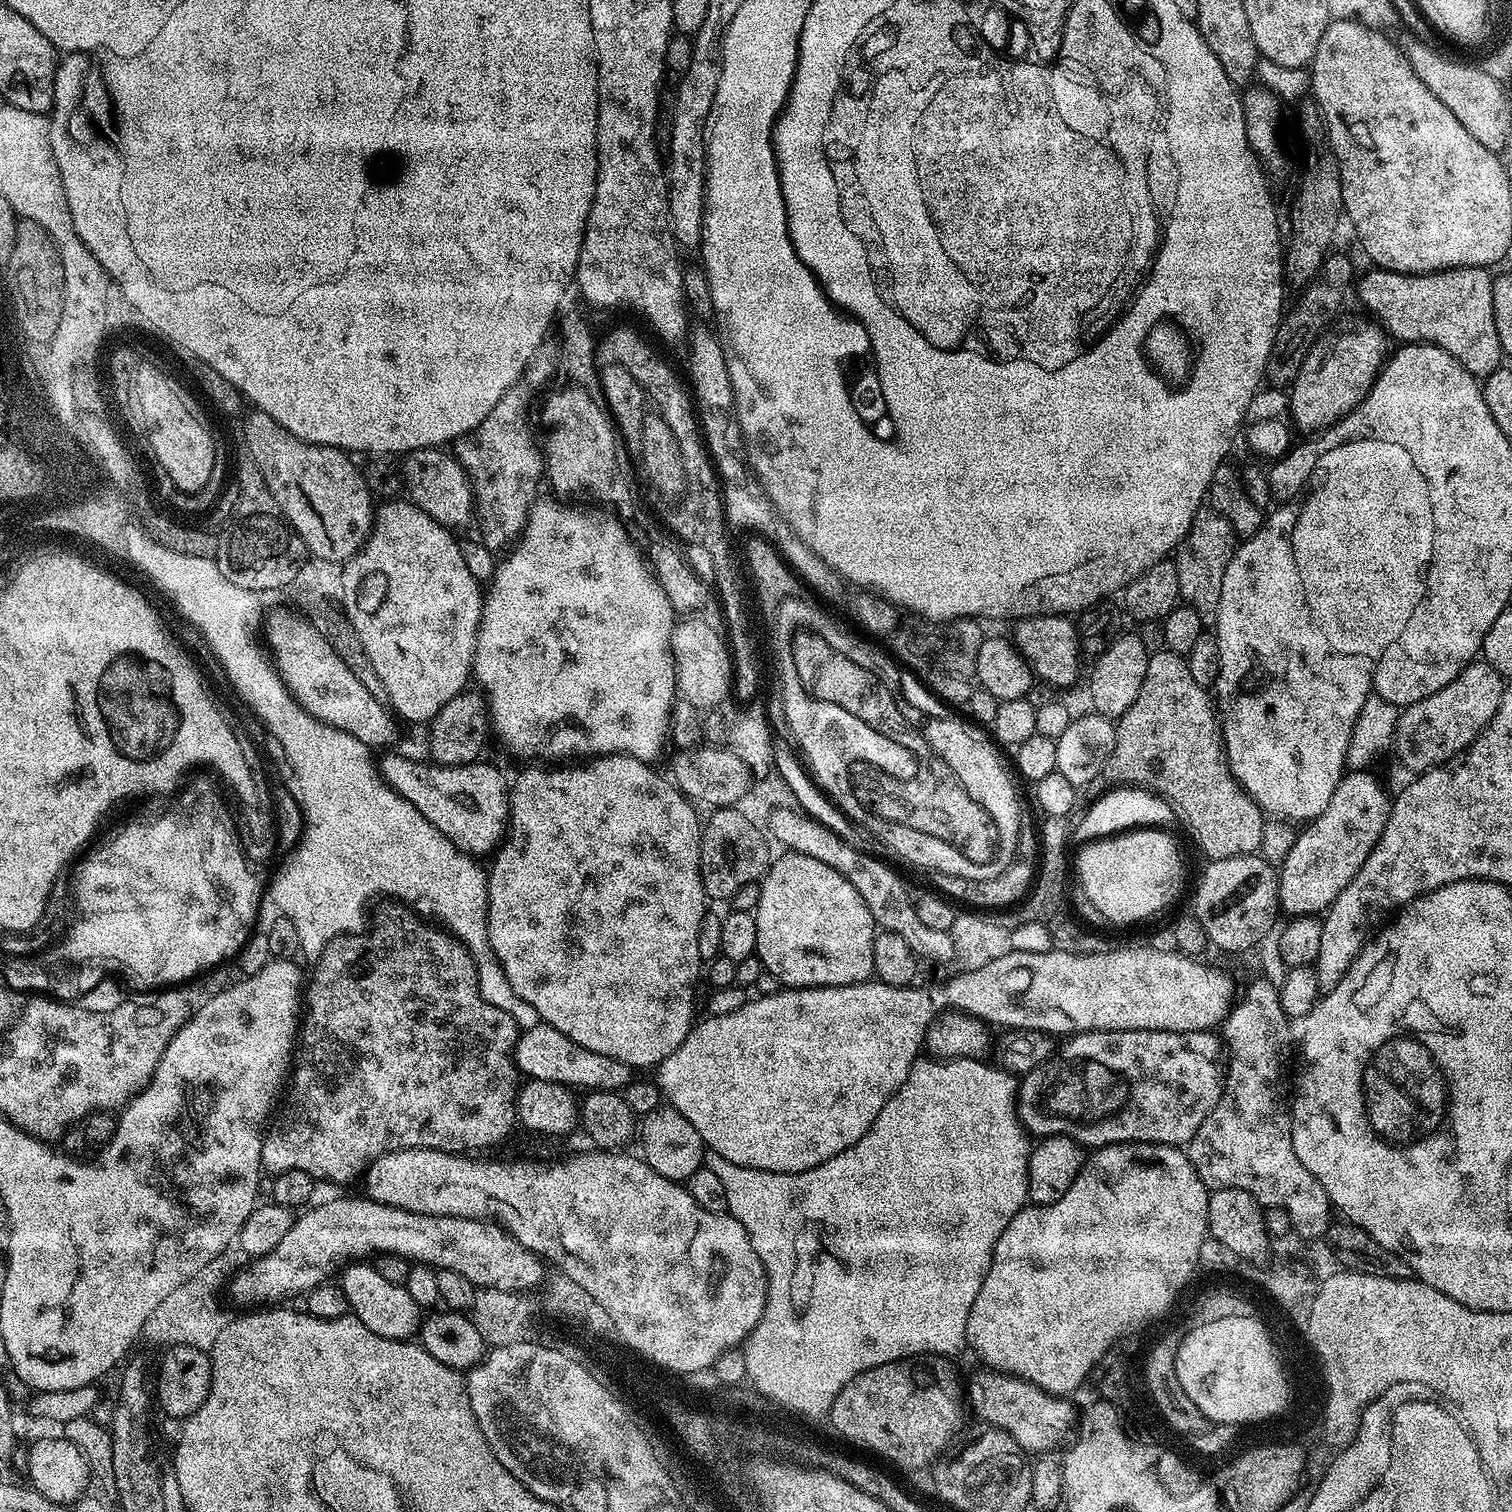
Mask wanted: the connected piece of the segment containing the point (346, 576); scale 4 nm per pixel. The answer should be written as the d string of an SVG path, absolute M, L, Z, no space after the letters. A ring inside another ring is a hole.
M388 498L381 504L384 505L381 508L379 505L375 509L372 533L368 536L367 543L359 552L356 552L355 555L343 563L344 615L352 623L362 646L365 647L370 662L374 666L374 670L377 671L378 678L382 680L386 693L389 694L389 705L394 709L395 715L400 718L405 716L408 720L431 722L438 714L438 710L442 710L442 706L446 706L446 702L450 702L450 698L454 698L460 692L465 691L467 684L464 683L467 682L468 676L470 680L473 675L476 658L476 636L480 632L480 614L484 611L482 584L475 580L474 575L470 574L470 569L466 566L466 561L462 556L461 541L452 537L455 536L453 529L443 528L441 524L434 522L434 518L430 518L430 514L426 514L418 505L407 498Z

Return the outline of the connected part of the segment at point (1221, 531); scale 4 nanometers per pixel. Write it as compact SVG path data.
M1204 506L1197 512L1190 530L1174 553L1181 601L1195 610L1206 626L1216 623L1218 602L1222 598L1222 578L1226 575L1226 566L1237 547L1237 534L1227 518L1212 507Z

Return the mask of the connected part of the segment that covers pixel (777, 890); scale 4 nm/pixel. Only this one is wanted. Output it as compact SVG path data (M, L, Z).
M785 851L771 861L762 877L758 906L754 910L758 922L759 956L764 971L774 974L781 985L790 988L833 988L847 984L863 984L873 979L874 938L878 931L876 919L870 914L862 894L826 862L801 852Z

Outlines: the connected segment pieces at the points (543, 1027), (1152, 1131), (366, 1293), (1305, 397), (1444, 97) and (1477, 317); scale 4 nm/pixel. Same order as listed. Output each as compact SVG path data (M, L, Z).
M543 1022L533 1028L523 1029L517 1035L514 1059L517 1073L527 1079L565 1084L573 1090L584 1088L588 1092L623 1093L634 1080L634 1070L626 1062L618 1062L618 1058L597 1054L594 1050L586 1050L586 1046L578 1046L578 1042L566 1038L562 1030L554 1030L554 1026Z
M1126 1030L1125 1032L1081 1032L1071 1037L1072 1044L1068 1044L1060 1052L1057 1060L1046 1059L1025 1075L1019 1081L1016 1094L1016 1114L1024 1126L1025 1132L1036 1138L1045 1136L1066 1135L1076 1140L1082 1146L1095 1150L1106 1144L1170 1144L1186 1146L1194 1138L1198 1126L1214 1110L1218 1098L1224 1089L1225 1065L1222 1063L1222 1044L1219 1039L1207 1032L1163 1032L1162 1030Z
M356 1260L349 1264L352 1265L343 1270L338 1283L346 1294L351 1313L379 1337L391 1340L411 1339L419 1331L422 1308L414 1302L405 1285L387 1281L371 1263Z
M1368 322L1357 332L1324 340L1312 352L1303 376L1296 384L1295 399L1290 401L1292 418L1304 434L1316 434L1335 424L1347 412L1353 412L1372 389L1372 383L1386 360L1386 336L1375 323Z
M1408 30L1402 31L1398 36L1398 43L1404 57L1410 62L1414 74L1426 82L1426 90L1482 142L1482 146L1493 150L1500 150L1503 146L1507 134L1507 126L1510 123L1508 117L1508 96L1504 93L1505 85L1501 81L1495 80L1484 72L1480 66L1468 64L1455 64L1452 60L1447 60L1444 56L1439 56L1427 43L1427 39L1414 36Z
M1385 268L1371 271L1361 278L1358 291L1362 294L1367 315L1391 339L1393 336L1400 340L1396 342L1438 346L1477 378L1489 376L1495 368L1501 367L1498 329L1494 327L1494 276L1488 268L1444 268L1441 272L1420 272L1417 276L1409 272L1387 272Z

